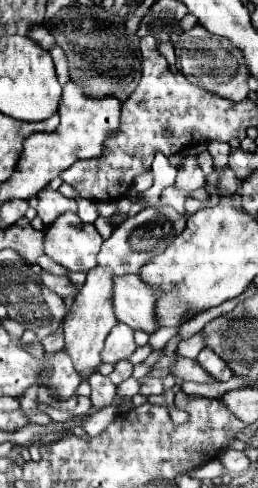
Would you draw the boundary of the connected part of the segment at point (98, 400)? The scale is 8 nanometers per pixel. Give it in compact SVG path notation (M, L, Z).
M96 372L96 374L90 376L88 382L90 382L90 386L92 386L92 396L90 396L90 400L92 400L94 410L100 410L100 408L104 408L104 406L114 404L116 386L110 382L108 376L102 376L100 372Z

